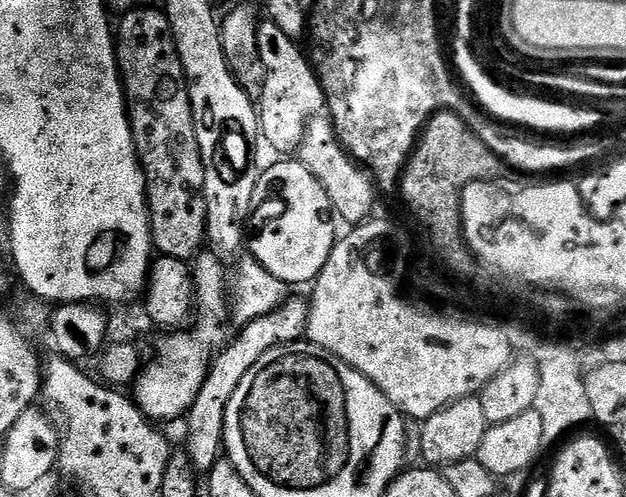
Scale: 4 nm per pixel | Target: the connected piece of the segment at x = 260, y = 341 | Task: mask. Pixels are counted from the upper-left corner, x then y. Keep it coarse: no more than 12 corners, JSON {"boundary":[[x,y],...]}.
{"boundary":[[289,299],[243,325],[211,361],[188,420],[190,467],[224,452],[224,408],[250,366],[308,330],[309,301]]}

